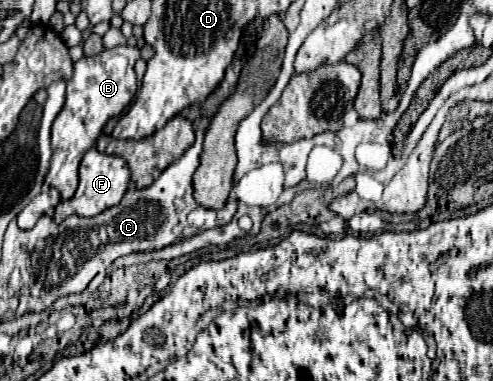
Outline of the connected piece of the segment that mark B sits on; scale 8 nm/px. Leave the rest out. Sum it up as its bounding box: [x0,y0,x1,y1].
[45,46,139,200]

